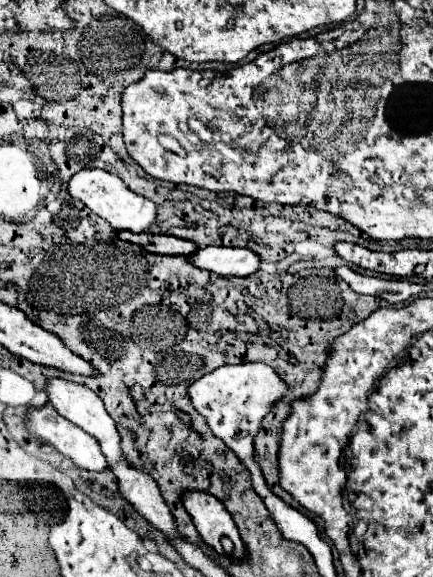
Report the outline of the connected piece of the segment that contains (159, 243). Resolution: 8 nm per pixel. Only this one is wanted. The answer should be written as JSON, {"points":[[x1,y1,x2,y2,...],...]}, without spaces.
{"points":[[118,232,118,236,122,240,134,242,138,246,142,246,144,250,150,250,154,254,172,254,172,256,192,256,194,252,198,252,198,246,190,240,182,240,176,236,166,236,166,234,134,234,134,232]]}

